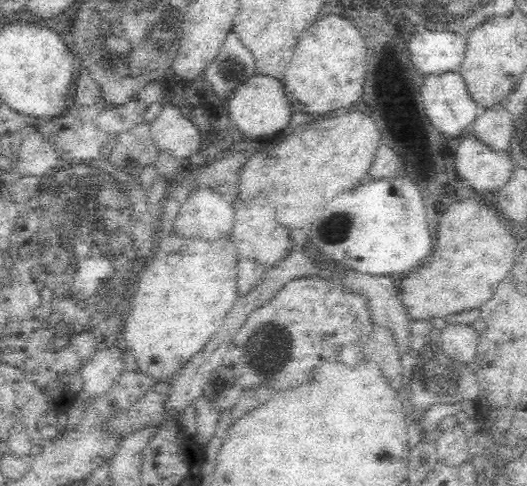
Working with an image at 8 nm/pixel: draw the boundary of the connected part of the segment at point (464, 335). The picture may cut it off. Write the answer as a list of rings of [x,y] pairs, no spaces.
[[[447,323],[437,332],[446,353],[456,359],[472,361],[480,337],[480,325]]]

